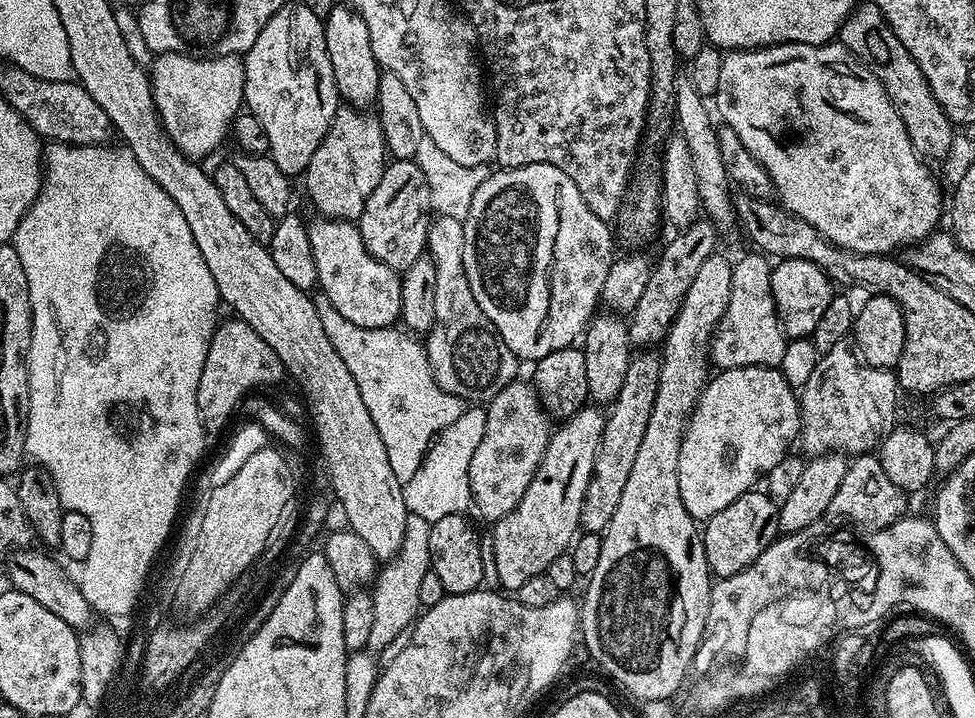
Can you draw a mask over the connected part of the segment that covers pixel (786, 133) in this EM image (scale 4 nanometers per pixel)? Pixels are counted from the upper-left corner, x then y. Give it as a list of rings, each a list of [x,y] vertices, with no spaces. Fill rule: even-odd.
[[[829,42],[829,43],[826,43],[826,44],[774,44],[774,45],[771,45],[771,46],[769,46],[769,47],[766,47],[766,48],[750,48],[750,49],[747,49],[747,50],[732,50],[732,51],[729,51],[729,52],[728,52],[728,53],[727,53],[727,55],[725,55],[725,57],[724,57],[724,61],[723,61],[723,62],[722,62],[722,74],[721,74],[721,75],[720,75],[720,76],[719,76],[719,78],[718,78],[718,90],[717,90],[717,91],[716,91],[716,95],[715,95],[715,97],[714,97],[714,103],[716,103],[716,108],[717,108],[717,109],[716,109],[716,108],[715,108],[715,111],[716,111],[716,112],[717,112],[717,113],[718,113],[718,116],[719,116],[719,112],[718,112],[718,111],[720,111],[720,116],[721,116],[721,118],[722,118],[722,119],[724,119],[724,121],[723,121],[723,123],[724,123],[724,124],[725,124],[725,125],[726,125],[726,127],[727,127],[727,128],[729,128],[729,129],[730,129],[730,130],[734,130],[734,134],[738,134],[738,138],[742,138],[742,146],[746,146],[746,150],[750,150],[750,154],[754,154],[754,158],[758,158],[758,162],[762,162],[762,166],[763,166],[763,167],[764,167],[764,169],[765,169],[765,170],[766,170],[766,174],[770,174],[770,178],[771,178],[771,179],[772,179],[772,181],[773,181],[773,182],[774,182],[774,186],[775,186],[775,187],[776,187],[776,195],[775,195],[775,199],[776,199],[776,200],[777,200],[777,201],[778,201],[778,203],[779,203],[779,205],[780,205],[780,207],[782,207],[782,208],[785,208],[785,209],[786,209],[786,211],[787,211],[787,212],[789,212],[789,213],[790,213],[790,215],[792,215],[792,216],[797,216],[797,217],[798,217],[798,218],[802,218],[802,219],[803,219],[803,220],[805,220],[805,221],[806,221],[806,222],[810,222],[810,226],[814,226],[814,227],[815,227],[815,228],[816,228],[816,229],[817,229],[817,230],[818,230],[818,234],[819,234],[819,235],[820,235],[820,236],[825,236],[825,238],[827,238],[827,240],[829,240],[829,242],[831,242],[831,243],[832,243],[832,244],[836,244],[836,245],[838,245],[838,246],[839,246],[839,247],[840,247],[840,248],[845,248],[845,249],[846,249],[846,250],[850,250],[850,251],[851,251],[851,252],[857,252],[857,253],[858,253],[858,254],[874,254],[874,255],[875,255],[875,256],[887,256],[887,255],[889,255],[889,254],[892,254],[892,253],[895,253],[895,252],[896,252],[896,251],[897,251],[897,249],[900,249],[900,250],[903,250],[903,249],[905,249],[905,248],[907,248],[907,247],[909,247],[909,246],[916,246],[916,245],[919,245],[919,244],[920,244],[920,243],[921,243],[921,242],[923,242],[923,241],[925,241],[925,240],[927,240],[927,239],[928,239],[928,237],[929,237],[929,236],[931,236],[931,235],[932,235],[932,233],[933,233],[933,232],[935,232],[935,231],[937,231],[937,228],[938,228],[938,225],[939,225],[939,224],[936,224],[936,223],[938,223],[938,222],[939,222],[939,220],[940,220],[940,184],[939,184],[939,182],[938,182],[938,181],[936,181],[936,180],[935,180],[935,178],[934,178],[934,177],[932,177],[932,176],[931,176],[931,174],[930,174],[930,173],[928,173],[928,168],[929,168],[929,165],[928,165],[928,164],[927,164],[927,163],[924,163],[924,162],[922,162],[922,160],[921,160],[921,157],[920,157],[920,156],[919,156],[919,155],[918,155],[918,153],[917,153],[917,150],[916,150],[916,147],[915,147],[915,146],[914,146],[914,145],[912,145],[912,143],[911,143],[911,142],[910,142],[910,138],[909,138],[909,137],[908,137],[908,135],[907,135],[907,134],[906,134],[906,126],[902,126],[902,118],[901,118],[901,117],[900,117],[900,115],[899,115],[899,114],[898,114],[898,110],[897,110],[897,109],[896,109],[896,107],[895,107],[895,106],[893,106],[893,104],[892,104],[892,103],[891,103],[891,102],[890,102],[890,98],[889,98],[889,97],[888,97],[888,95],[887,95],[887,94],[886,94],[886,90],[885,90],[885,89],[884,89],[884,87],[883,87],[883,86],[882,86],[882,82],[878,82],[878,78],[874,78],[874,74],[873,74],[873,73],[872,73],[872,72],[871,72],[871,70],[869,70],[869,69],[868,69],[868,68],[867,68],[867,66],[866,66],[866,65],[864,65],[864,64],[863,64],[863,62],[862,62],[862,61],[860,61],[860,60],[857,60],[857,58],[856,58],[856,56],[855,56],[855,55],[854,55],[854,54],[850,54],[850,53],[849,53],[849,52],[848,52],[848,50],[847,50],[847,48],[845,48],[845,47],[844,47],[844,45],[843,45],[843,44],[841,44],[841,43],[839,43],[839,42]]]

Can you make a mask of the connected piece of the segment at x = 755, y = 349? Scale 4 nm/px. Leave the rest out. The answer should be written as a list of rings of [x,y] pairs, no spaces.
[[[748,250],[740,261],[737,259],[733,263],[730,302],[712,334],[710,345],[710,360],[717,369],[746,366],[780,367],[788,340],[784,335],[783,326],[780,325],[774,306],[774,294],[770,290],[772,270],[773,265],[769,257],[756,250]]]

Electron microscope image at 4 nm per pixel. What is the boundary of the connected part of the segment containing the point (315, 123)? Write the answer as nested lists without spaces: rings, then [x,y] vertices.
[[[295,2],[285,3],[284,7],[279,8],[270,18],[270,22],[266,22],[266,26],[262,30],[262,34],[258,34],[258,42],[254,42],[254,46],[243,57],[244,62],[244,104],[247,111],[258,118],[258,122],[262,122],[262,130],[266,130],[266,138],[268,139],[267,155],[271,156],[272,161],[278,166],[278,170],[282,170],[289,178],[299,177],[308,171],[310,166],[310,158],[314,158],[314,150],[318,150],[318,146],[322,146],[322,138],[326,138],[326,134],[332,125],[332,119],[337,108],[341,107],[342,97],[340,91],[336,89],[336,79],[334,78],[334,70],[330,66],[330,54],[326,54],[326,38],[324,37],[324,22],[318,14],[313,14],[311,10],[306,10],[306,6],[298,6]]]

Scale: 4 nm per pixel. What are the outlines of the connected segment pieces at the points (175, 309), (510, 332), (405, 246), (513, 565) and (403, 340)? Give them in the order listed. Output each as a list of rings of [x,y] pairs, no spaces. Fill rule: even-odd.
[[[49,143],[42,152],[42,183],[36,201],[28,208],[28,213],[16,228],[14,243],[18,258],[22,258],[22,267],[26,269],[26,282],[30,286],[32,303],[32,344],[28,347],[30,359],[30,385],[28,387],[28,410],[24,426],[24,451],[32,456],[37,465],[52,475],[58,498],[66,510],[77,511],[90,520],[93,530],[93,542],[89,556],[83,560],[78,575],[78,583],[86,602],[90,602],[93,613],[104,616],[128,616],[140,600],[140,591],[148,580],[148,571],[152,568],[152,559],[160,552],[160,547],[173,535],[172,523],[176,520],[176,511],[180,508],[180,495],[188,484],[188,475],[196,468],[200,455],[204,452],[204,421],[198,410],[198,378],[202,378],[202,366],[206,362],[208,343],[216,331],[218,317],[216,307],[221,307],[220,291],[182,218],[182,210],[138,166],[131,152],[115,152],[109,146],[74,145]]]
[[[531,164],[521,168],[496,170],[489,174],[486,182],[482,182],[482,186],[478,186],[478,190],[474,190],[472,205],[463,222],[462,262],[466,270],[466,278],[470,282],[470,290],[478,302],[482,314],[486,314],[486,318],[490,318],[490,322],[496,328],[496,333],[500,335],[502,342],[506,342],[508,349],[521,361],[535,362],[546,358],[546,354],[554,354],[554,350],[573,347],[581,339],[589,320],[597,311],[596,303],[598,305],[601,303],[606,274],[614,259],[614,253],[612,253],[614,232],[609,221],[598,218],[598,214],[594,214],[594,210],[590,210],[590,206],[586,206],[582,194],[578,194],[578,186],[574,186],[574,182],[570,182],[570,178],[566,178],[566,174],[562,174],[562,170],[549,164]]]
[[[391,161],[356,222],[368,253],[397,272],[406,270],[427,249],[428,227],[432,221],[431,206],[428,183],[416,162]]]
[[[585,406],[563,421],[557,427],[560,429],[549,435],[546,454],[530,486],[526,486],[522,502],[518,502],[506,518],[491,525],[494,566],[498,566],[501,589],[519,593],[520,587],[530,582],[530,578],[545,575],[550,562],[567,553],[576,540],[581,531],[582,502],[586,498],[586,486],[590,486],[605,419],[605,413],[599,407]]]
[[[321,292],[313,297],[313,304],[318,310],[322,330],[326,330],[326,338],[330,338],[338,358],[346,362],[346,370],[350,370],[354,382],[358,382],[358,394],[362,394],[362,402],[366,402],[366,410],[370,410],[370,418],[374,418],[374,426],[378,426],[378,434],[382,438],[382,446],[386,446],[386,458],[390,458],[390,470],[394,470],[394,478],[398,478],[401,485],[405,484],[417,473],[433,440],[452,422],[457,421],[458,416],[466,409],[465,405],[459,396],[450,394],[442,390],[442,386],[438,386],[428,361],[425,345],[421,341],[419,344],[416,341],[419,339],[415,335],[404,330],[399,332],[400,328],[396,326],[391,328],[354,326],[354,322],[342,318],[342,314],[334,309],[330,300]]]

